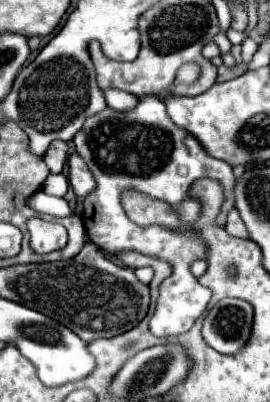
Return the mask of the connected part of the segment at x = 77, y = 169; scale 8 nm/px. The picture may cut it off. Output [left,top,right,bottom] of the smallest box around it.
[68,152,94,198]

